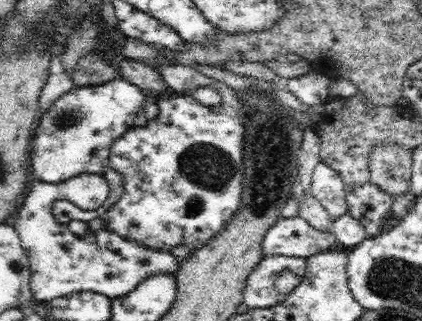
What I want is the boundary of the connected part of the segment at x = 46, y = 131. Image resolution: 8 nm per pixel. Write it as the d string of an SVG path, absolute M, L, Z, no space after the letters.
M114 79L95 86L74 86L61 95L39 119L30 151L31 172L37 180L46 183L65 182L80 174L100 174L109 182L110 193L96 210L82 210L68 200L54 201L52 213L58 222L67 224L80 220L89 222L100 218L124 193L124 178L108 167L108 157L113 143L118 141L133 124L138 111L146 104L146 96L138 86L122 79Z

